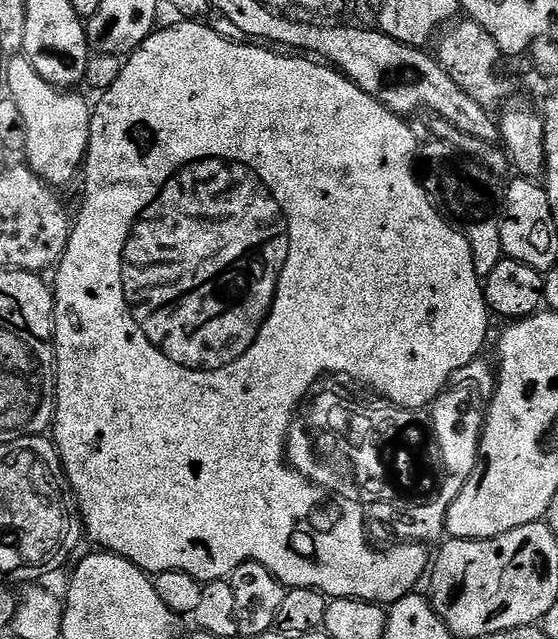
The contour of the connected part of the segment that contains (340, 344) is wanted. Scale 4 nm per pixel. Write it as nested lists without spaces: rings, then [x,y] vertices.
[[[176,21],[176,24],[174,24],[174,25],[173,25],[173,27],[164,27],[164,28],[163,28],[163,27],[164,27],[164,26],[161,26],[161,27],[160,27],[160,28],[159,28],[159,29],[157,29],[157,30],[155,30],[155,31],[153,31],[153,32],[152,32],[152,36],[151,36],[151,37],[149,37],[149,38],[148,38],[148,39],[147,39],[147,41],[145,41],[145,42],[144,42],[144,43],[143,43],[143,45],[141,45],[141,47],[140,47],[140,48],[139,48],[139,49],[137,49],[137,51],[134,51],[134,52],[132,52],[132,54],[131,54],[131,55],[129,55],[129,56],[127,56],[127,58],[125,58],[125,59],[124,59],[124,60],[123,60],[123,65],[124,65],[124,68],[123,68],[123,69],[122,69],[122,73],[118,73],[118,81],[114,81],[114,85],[110,85],[110,89],[109,89],[109,90],[108,90],[108,91],[106,91],[106,92],[103,92],[103,94],[101,94],[101,95],[100,95],[100,96],[99,96],[99,98],[97,98],[97,99],[100,99],[100,100],[98,100],[98,101],[97,101],[97,103],[94,103],[94,106],[93,106],[93,107],[92,107],[92,120],[91,120],[91,121],[90,121],[90,141],[89,141],[89,142],[88,142],[88,152],[86,152],[86,153],[85,153],[85,155],[84,155],[84,165],[83,165],[83,168],[82,168],[82,180],[83,180],[83,179],[84,179],[84,200],[82,200],[82,201],[81,201],[81,203],[80,203],[80,212],[78,212],[78,213],[77,213],[77,215],[76,215],[76,212],[75,212],[75,215],[74,215],[74,222],[73,222],[73,223],[72,223],[72,224],[71,224],[71,227],[70,227],[70,234],[69,234],[69,237],[68,237],[68,244],[67,244],[67,245],[66,245],[66,249],[65,249],[65,250],[64,250],[64,255],[63,255],[63,256],[62,256],[62,257],[61,257],[61,258],[60,258],[60,262],[59,262],[59,264],[58,264],[58,266],[57,266],[57,267],[56,267],[56,268],[55,268],[55,271],[54,271],[54,274],[56,274],[56,283],[55,283],[55,282],[54,282],[54,350],[55,350],[55,353],[56,353],[56,418],[55,418],[55,420],[54,420],[54,422],[53,422],[53,424],[52,424],[52,426],[51,426],[51,428],[50,428],[50,435],[51,435],[51,438],[52,438],[52,439],[53,439],[53,440],[54,440],[54,442],[55,442],[55,445],[56,445],[56,454],[57,454],[57,456],[58,456],[58,459],[59,459],[59,462],[60,462],[60,463],[61,463],[61,464],[62,464],[62,470],[63,470],[63,472],[64,472],[64,477],[65,477],[65,480],[66,480],[66,482],[67,482],[67,484],[68,484],[68,486],[69,486],[69,488],[70,488],[70,489],[71,489],[71,490],[72,490],[72,491],[73,491],[73,492],[74,492],[74,493],[75,493],[75,494],[76,494],[76,502],[77,502],[77,503],[79,503],[79,505],[80,505],[80,517],[81,517],[81,520],[82,520],[82,527],[83,527],[83,530],[84,530],[84,531],[85,531],[85,532],[86,532],[86,535],[87,535],[87,538],[88,538],[88,535],[89,535],[89,537],[90,537],[90,538],[92,538],[92,539],[93,539],[93,541],[94,541],[94,542],[96,542],[96,543],[97,543],[97,545],[98,545],[98,546],[100,546],[100,547],[97,547],[97,548],[100,548],[100,549],[103,549],[103,550],[104,550],[104,551],[105,551],[105,552],[108,552],[108,553],[111,553],[111,554],[114,554],[114,555],[120,555],[120,556],[122,556],[122,558],[124,558],[124,559],[129,559],[129,561],[130,561],[130,562],[131,562],[131,563],[132,563],[132,564],[134,564],[134,566],[135,566],[135,567],[139,567],[139,568],[140,568],[140,570],[141,570],[141,571],[143,571],[143,572],[145,572],[145,573],[151,573],[151,574],[152,574],[152,575],[153,575],[153,576],[157,576],[157,575],[160,575],[160,574],[161,574],[161,573],[163,573],[163,571],[181,571],[181,572],[182,572],[182,573],[190,573],[190,577],[194,577],[194,578],[195,578],[195,579],[196,579],[196,580],[198,580],[198,582],[200,582],[200,583],[201,583],[201,585],[203,585],[203,584],[206,584],[206,583],[212,583],[212,582],[213,582],[213,581],[215,581],[215,579],[228,579],[228,578],[229,578],[229,577],[230,577],[230,576],[232,576],[232,574],[233,574],[233,573],[234,573],[234,569],[238,569],[238,565],[242,565],[242,564],[243,564],[243,563],[251,563],[251,562],[254,562],[254,563],[261,563],[261,565],[263,565],[263,566],[264,566],[264,567],[265,567],[265,568],[266,568],[266,569],[270,569],[270,573],[271,573],[271,574],[272,574],[272,576],[274,576],[274,578],[276,578],[276,579],[278,579],[278,580],[280,580],[280,582],[281,582],[281,583],[283,583],[283,584],[284,584],[284,586],[285,586],[285,588],[288,588],[288,589],[291,589],[291,588],[294,588],[294,587],[313,587],[313,589],[314,589],[314,590],[316,590],[316,591],[320,591],[320,592],[321,592],[321,593],[323,593],[323,595],[325,595],[325,597],[327,597],[327,598],[328,598],[328,599],[329,599],[329,600],[334,600],[334,599],[365,599],[365,600],[366,600],[366,602],[367,602],[367,603],[379,603],[379,604],[381,604],[381,605],[391,605],[391,604],[393,604],[393,603],[396,603],[396,602],[397,602],[397,601],[399,601],[399,599],[405,599],[405,597],[407,597],[407,595],[411,595],[411,594],[413,594],[413,592],[415,592],[415,591],[416,591],[416,590],[417,590],[417,588],[419,588],[419,587],[416,587],[416,586],[418,586],[418,585],[419,585],[419,583],[420,583],[420,578],[422,578],[422,577],[423,577],[423,575],[424,575],[424,578],[425,578],[425,575],[426,575],[426,572],[427,572],[427,571],[428,571],[428,570],[429,570],[429,567],[430,567],[430,551],[429,551],[429,555],[428,555],[428,551],[427,551],[427,549],[426,549],[426,548],[424,548],[424,547],[419,547],[419,545],[418,545],[418,544],[419,544],[419,542],[416,542],[416,541],[400,541],[400,542],[397,542],[397,543],[396,543],[396,544],[395,544],[395,545],[392,545],[392,546],[396,546],[396,547],[392,547],[392,548],[390,548],[390,549],[389,549],[389,551],[375,551],[375,549],[374,549],[374,548],[372,548],[372,547],[371,547],[371,545],[370,545],[370,544],[368,544],[368,532],[369,532],[369,531],[370,531],[370,527],[369,527],[369,524],[368,524],[368,523],[366,523],[366,524],[364,524],[364,525],[361,525],[361,523],[360,523],[360,511],[355,511],[355,510],[354,510],[354,509],[353,509],[353,507],[352,507],[352,503],[335,503],[335,501],[326,501],[326,502],[325,502],[325,503],[323,503],[323,504],[322,504],[322,505],[318,505],[318,503],[317,503],[317,500],[316,500],[316,499],[315,499],[315,498],[312,498],[312,497],[310,497],[310,496],[309,496],[309,493],[308,493],[308,490],[307,490],[307,489],[306,489],[306,485],[298,485],[298,480],[296,480],[296,479],[295,479],[295,478],[294,478],[294,477],[290,477],[290,476],[289,476],[289,475],[288,475],[288,471],[284,471],[284,470],[283,470],[283,469],[282,469],[282,464],[281,464],[281,463],[280,463],[280,439],[281,439],[281,437],[282,437],[282,432],[284,432],[284,430],[286,430],[286,428],[287,428],[287,427],[288,427],[288,414],[290,414],[290,409],[291,409],[291,407],[296,407],[296,398],[298,398],[298,393],[303,393],[303,392],[304,392],[304,387],[305,387],[305,386],[306,386],[306,385],[307,385],[307,384],[308,384],[308,383],[312,383],[312,378],[313,378],[313,377],[314,377],[314,376],[316,376],[316,375],[320,375],[320,371],[321,371],[321,370],[322,370],[322,369],[350,369],[350,370],[351,370],[351,371],[352,371],[352,375],[360,375],[360,376],[362,376],[362,377],[366,377],[366,378],[368,378],[368,383],[369,383],[369,384],[370,384],[370,386],[372,386],[372,389],[373,389],[373,392],[375,392],[375,394],[376,394],[376,395],[377,395],[377,396],[378,396],[378,395],[379,395],[379,394],[380,394],[380,395],[385,395],[385,397],[386,397],[386,398],[388,398],[388,399],[385,399],[385,400],[387,400],[387,402],[388,402],[388,403],[389,403],[389,404],[391,404],[391,406],[394,406],[394,407],[396,407],[396,408],[401,408],[401,409],[403,409],[403,410],[406,410],[406,411],[410,411],[410,412],[413,412],[413,413],[416,413],[416,412],[419,412],[419,411],[418,411],[418,409],[419,409],[419,407],[424,407],[424,406],[425,406],[425,407],[424,407],[424,408],[427,408],[427,407],[428,407],[428,406],[429,406],[429,405],[431,405],[431,404],[433,404],[433,403],[435,403],[435,401],[436,401],[436,398],[437,398],[437,397],[439,397],[439,396],[440,396],[440,394],[442,394],[442,392],[443,392],[443,391],[444,391],[444,390],[445,390],[445,388],[447,388],[447,387],[448,387],[448,386],[449,386],[449,384],[451,384],[451,383],[452,383],[452,382],[453,382],[453,379],[454,379],[454,376],[455,376],[455,375],[457,375],[457,374],[458,374],[458,373],[459,373],[459,370],[460,370],[460,369],[462,369],[462,368],[463,368],[463,367],[464,367],[464,366],[466,366],[466,365],[470,365],[470,363],[471,363],[471,362],[472,362],[472,361],[474,361],[474,360],[475,360],[475,359],[477,359],[477,357],[478,357],[478,356],[479,356],[479,355],[480,355],[480,354],[481,354],[481,352],[482,352],[482,351],[480,351],[480,350],[482,350],[482,349],[483,349],[483,347],[484,347],[484,342],[486,342],[486,341],[487,341],[487,339],[488,339],[488,319],[489,319],[489,320],[490,320],[490,312],[489,312],[489,310],[488,310],[488,303],[487,303],[487,301],[485,301],[485,299],[484,299],[484,289],[483,289],[483,286],[482,286],[482,281],[481,281],[481,279],[479,279],[479,277],[478,277],[478,276],[477,276],[477,275],[476,275],[476,270],[475,270],[475,269],[474,269],[474,257],[473,257],[473,256],[472,256],[472,254],[471,254],[471,253],[470,253],[470,245],[469,245],[469,244],[468,244],[468,242],[467,242],[467,241],[466,241],[466,240],[464,240],[464,239],[463,239],[463,237],[462,237],[462,236],[461,236],[461,235],[460,235],[460,232],[459,232],[459,231],[457,231],[457,230],[456,230],[456,228],[455,228],[455,227],[452,227],[452,226],[450,226],[450,224],[449,224],[449,223],[447,223],[447,222],[446,222],[446,221],[445,221],[445,219],[444,219],[444,218],[443,218],[443,217],[442,217],[442,216],[441,216],[441,215],[439,215],[439,214],[438,214],[438,212],[436,212],[436,206],[434,206],[434,205],[433,205],[433,203],[432,203],[432,198],[430,198],[430,197],[429,197],[429,195],[427,195],[427,194],[426,194],[426,193],[425,193],[425,191],[424,191],[424,184],[423,184],[423,182],[421,182],[421,180],[420,180],[420,179],[419,179],[419,178],[418,178],[418,163],[417,163],[417,167],[416,167],[416,151],[417,151],[417,155],[418,155],[418,143],[417,143],[417,147],[416,147],[416,135],[415,135],[415,133],[414,133],[414,132],[412,132],[412,131],[411,131],[411,129],[410,129],[410,128],[408,128],[408,127],[407,127],[407,125],[406,125],[406,124],[404,124],[404,123],[407,123],[407,122],[405,122],[405,120],[404,120],[404,119],[403,119],[403,118],[401,118],[401,116],[399,116],[399,115],[395,115],[395,113],[393,113],[393,111],[391,111],[391,110],[390,110],[390,109],[386,109],[386,105],[382,105],[382,104],[381,104],[381,103],[379,103],[379,102],[378,102],[378,100],[377,100],[377,99],[375,99],[375,98],[374,98],[374,97],[370,97],[370,93],[366,93],[366,92],[365,92],[365,91],[363,91],[363,90],[362,90],[362,89],[358,89],[358,85],[354,85],[354,84],[353,84],[353,83],[351,83],[351,81],[349,81],[349,80],[348,80],[348,79],[347,79],[347,78],[346,78],[346,77],[345,77],[345,76],[344,76],[344,75],[342,75],[342,74],[340,74],[340,72],[339,72],[339,70],[337,70],[337,68],[335,68],[335,67],[333,67],[333,66],[331,66],[331,65],[325,65],[325,64],[324,64],[324,63],[323,63],[323,62],[320,62],[320,61],[317,61],[317,60],[316,60],[316,59],[315,59],[315,58],[312,58],[312,57],[297,57],[297,56],[296,56],[296,55],[295,55],[295,54],[292,54],[292,53],[281,53],[281,52],[280,52],[280,51],[279,51],[279,50],[276,50],[276,49],[269,49],[269,48],[268,48],[268,47],[267,47],[267,46],[264,46],[264,45],[253,45],[253,44],[252,44],[252,43],[251,43],[251,42],[248,42],[248,41],[237,41],[237,40],[234,40],[234,39],[227,39],[227,38],[226,38],[226,37],[222,37],[222,36],[221,36],[221,35],[220,35],[220,34],[219,34],[219,33],[218,33],[218,32],[217,32],[217,31],[216,31],[216,30],[214,30],[214,28],[212,28],[212,26],[210,26],[210,25],[209,25],[209,24],[208,24],[208,23],[207,23],[207,22],[205,22],[205,23],[204,23],[204,21]]]

